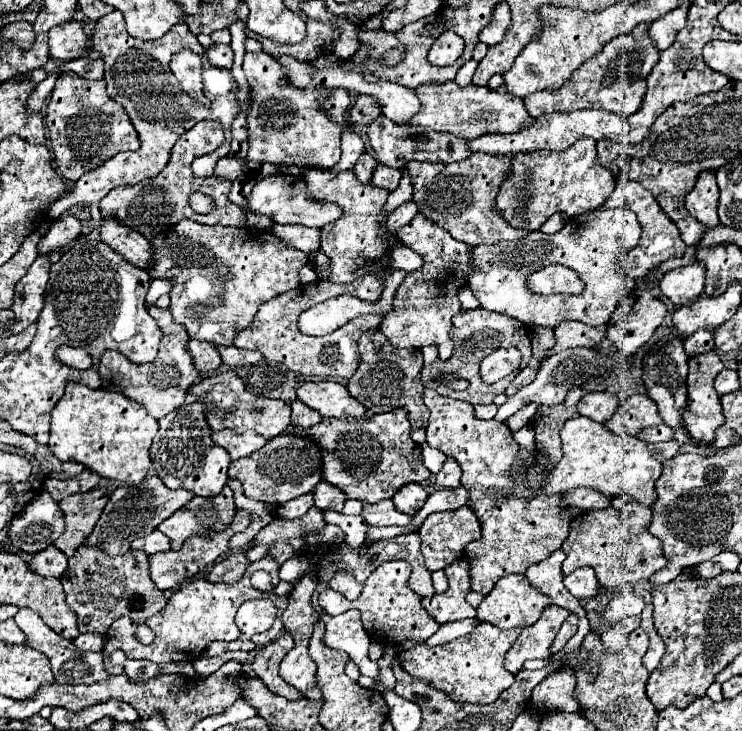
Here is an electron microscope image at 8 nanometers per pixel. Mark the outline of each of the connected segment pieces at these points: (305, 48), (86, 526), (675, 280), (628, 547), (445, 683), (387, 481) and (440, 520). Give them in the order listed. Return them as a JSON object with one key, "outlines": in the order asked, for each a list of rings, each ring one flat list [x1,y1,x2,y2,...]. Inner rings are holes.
{"outlines":[[[304,17,304,21,306,21,306,37,304,37,302,43,296,43,296,45,290,45,290,43,272,43,267,38,250,31,247,27,245,33,247,37,260,41,263,49,266,49,266,53,270,53,270,55,284,53,284,55,292,55,292,57,298,57,298,59,316,59,316,57,322,57,322,55,330,55,332,53,332,41,338,37,336,29,332,29,330,25,320,23,320,21,308,21,306,17]],[[96,487,86,493,74,493,60,501,60,509,64,511,66,529,60,539,56,539,56,547,66,555,72,557,74,551,86,541,92,533,92,527,100,519,100,513,108,501,108,493,102,487]],[[700,261,672,269,660,279,660,289,674,305,690,305,704,289,704,273,706,267]],[[612,505,606,509,592,509,576,517,570,523,570,533,562,543,562,549,566,553,566,561,562,563,564,575,582,565,588,565,596,571,600,585,610,591,618,589,622,583,638,583,642,579,650,579,650,575,668,565,660,539,656,539,648,529,642,529,640,533,630,531,620,519,618,509]],[[480,621,472,633,450,643,436,647,420,643,412,649,400,651,400,663,414,677,430,681,434,687,448,691,456,701,492,703,504,689,508,689,514,683,514,675,504,667,504,657,508,649,514,645,520,631,522,627,500,629,492,623]],[[400,409,362,419,322,419,310,429,290,427,288,431,312,435,320,443,324,451,324,481,342,489,350,499,380,503,394,497,402,485,422,483,430,477,430,471,420,459,420,447,410,441,408,415]],[[460,507,456,511,442,511,442,513,432,513,426,517,426,521,422,523,422,527,418,529,418,535,422,537,422,555,424,555,424,563,430,571,438,571,444,569,446,565,464,559,464,547,470,541,480,539,482,527,480,521,476,517,476,513,470,507]]]}

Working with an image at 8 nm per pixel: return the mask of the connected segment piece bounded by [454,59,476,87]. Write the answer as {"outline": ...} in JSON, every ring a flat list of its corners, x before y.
{"outline":[[470,59,470,61,466,61,460,69,458,69,458,75,456,75,456,83,462,87,462,85,468,85,470,81,472,81,472,75,474,75,474,71,476,71,476,61,474,59]]}

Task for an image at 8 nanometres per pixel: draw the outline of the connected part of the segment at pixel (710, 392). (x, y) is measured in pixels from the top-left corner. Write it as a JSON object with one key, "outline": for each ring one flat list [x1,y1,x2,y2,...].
{"outline":[[714,351,702,353,702,355,694,355,688,359,688,377,686,377,686,387,688,387,688,399,686,399,686,407,682,411,682,419,686,423,688,433,696,439,696,441,704,441,710,443,714,439,714,431,716,427,720,427,720,423,724,423,724,415,722,415,722,407,720,407,720,395,714,391,712,387,712,379,716,377,716,373,720,373,724,369,720,357]]}

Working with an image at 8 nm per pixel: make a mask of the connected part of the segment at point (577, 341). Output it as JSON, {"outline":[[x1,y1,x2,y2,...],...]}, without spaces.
{"outline":[[564,321,560,325,554,327,554,335,556,335,556,343,554,347,546,353,546,357,550,357,552,353,570,349,570,347,590,347,590,349,598,349,598,345,602,343,602,339,606,337,606,327,598,325,598,327,590,327,586,323,580,321]]}

